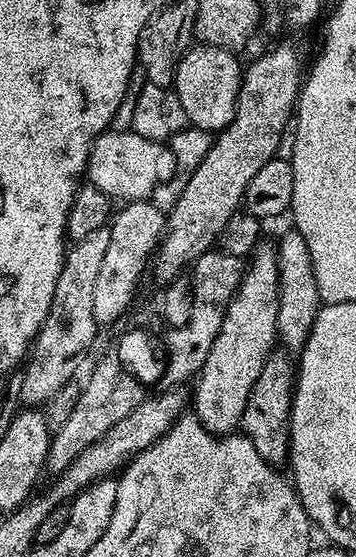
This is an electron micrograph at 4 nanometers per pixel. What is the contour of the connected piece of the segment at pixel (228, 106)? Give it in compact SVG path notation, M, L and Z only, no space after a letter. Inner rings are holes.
M198 43L180 59L172 89L184 106L189 124L201 129L221 131L228 127L228 123L232 123L244 72L243 62L238 62L234 56L229 49Z

